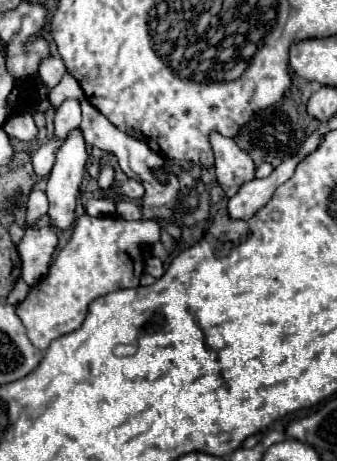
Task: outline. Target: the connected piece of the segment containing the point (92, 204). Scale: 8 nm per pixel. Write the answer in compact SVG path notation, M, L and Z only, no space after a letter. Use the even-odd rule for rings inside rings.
M89 199L85 203L85 215L89 215L89 217L99 217L99 215L113 217L115 215L115 203L109 199Z

